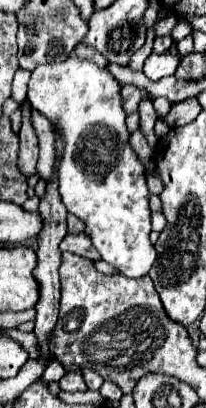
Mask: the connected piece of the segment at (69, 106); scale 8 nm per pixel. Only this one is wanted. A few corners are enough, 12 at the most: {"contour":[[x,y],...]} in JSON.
{"contour":[[69,56],[27,98],[65,140],[59,194],[119,276],[141,278],[145,170],[119,84]]}

